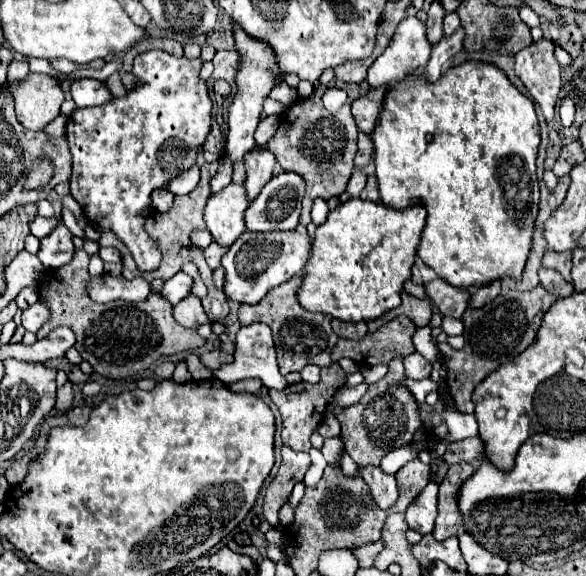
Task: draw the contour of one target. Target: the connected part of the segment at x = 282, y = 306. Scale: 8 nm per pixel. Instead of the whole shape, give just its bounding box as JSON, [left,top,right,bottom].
[238,275,338,375]

